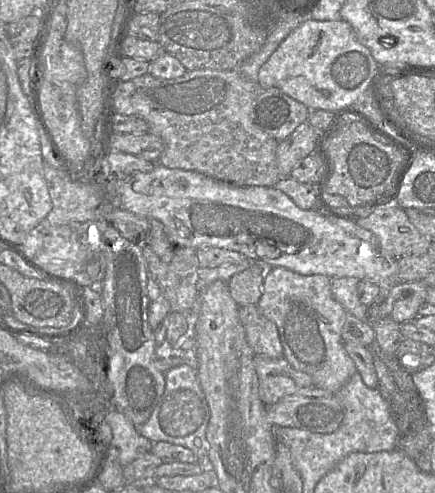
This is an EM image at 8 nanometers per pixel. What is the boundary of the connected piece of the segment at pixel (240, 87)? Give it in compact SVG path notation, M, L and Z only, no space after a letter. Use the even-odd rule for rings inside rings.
M193 70L169 80L145 74L129 81L117 81L111 110L120 115L138 116L147 122L148 133L164 142L158 163L167 168L195 171L241 187L274 187L280 180L276 158L279 142L251 119L253 104L263 90L258 82L241 77L235 70Z

